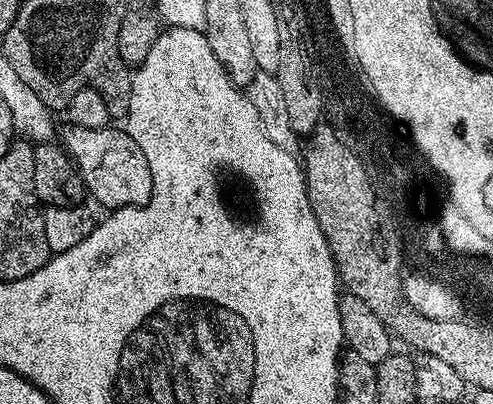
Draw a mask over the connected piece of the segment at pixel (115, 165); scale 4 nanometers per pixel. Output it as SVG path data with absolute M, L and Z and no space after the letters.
M109 125L98 129L69 126L64 135L62 147L72 157L80 171L87 194L92 195L104 209L118 207L141 207L152 196L152 174L150 165L138 149L135 141L128 136L127 130Z

